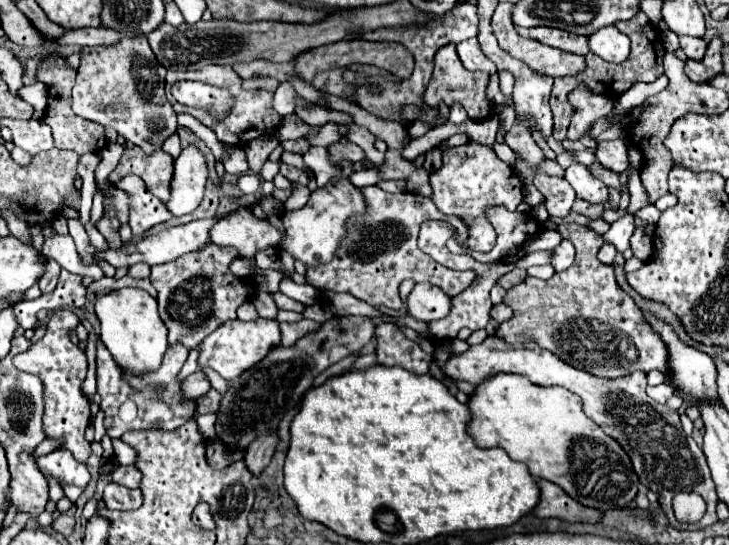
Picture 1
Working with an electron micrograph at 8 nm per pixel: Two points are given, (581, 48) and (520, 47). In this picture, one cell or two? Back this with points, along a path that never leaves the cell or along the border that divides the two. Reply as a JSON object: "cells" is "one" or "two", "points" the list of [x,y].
{"cells":"two","points":[[514,26],[520,36],[534,39],[539,41],[539,43],[544,43],[572,54],[584,56]]}

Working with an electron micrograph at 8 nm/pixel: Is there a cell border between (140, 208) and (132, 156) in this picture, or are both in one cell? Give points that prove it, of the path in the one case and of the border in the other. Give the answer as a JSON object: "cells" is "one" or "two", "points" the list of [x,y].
{"cells":"two","points":[[115,184],[117,183],[117,181],[124,179],[126,176],[139,176],[145,182],[145,187],[153,195],[155,195],[157,199],[166,202]]}

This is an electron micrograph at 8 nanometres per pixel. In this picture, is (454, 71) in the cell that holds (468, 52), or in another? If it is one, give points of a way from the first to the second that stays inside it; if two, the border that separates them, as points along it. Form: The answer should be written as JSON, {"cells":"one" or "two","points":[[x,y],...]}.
{"cells":"two","points":[[456,44],[456,50],[460,62],[463,62],[465,69],[468,69],[472,72],[482,72],[484,74],[489,74],[490,76]]}

